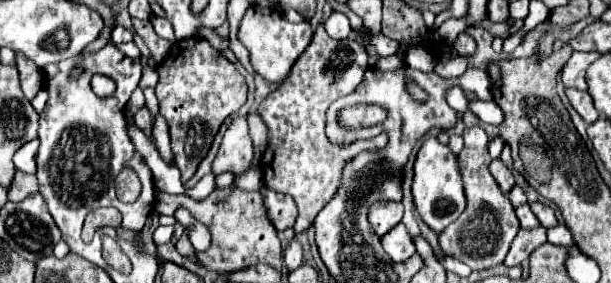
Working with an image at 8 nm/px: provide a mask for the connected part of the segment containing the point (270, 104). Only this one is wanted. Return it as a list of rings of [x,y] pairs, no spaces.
[[[319,24],[307,52],[299,56],[283,84],[257,108],[269,130],[269,146],[261,160],[265,164],[263,182],[275,192],[293,196],[299,208],[299,216],[293,226],[295,234],[307,230],[317,212],[331,200],[335,188],[339,186],[341,168],[347,160],[351,160],[351,156],[357,156],[369,148],[383,148],[383,144],[387,144],[387,132],[381,132],[375,138],[355,140],[353,144],[333,144],[325,134],[327,108],[337,98],[351,94],[363,80],[367,68],[369,54],[359,42],[355,42],[351,36],[347,40],[333,40],[325,32],[323,24]]]

